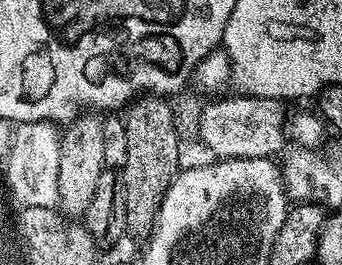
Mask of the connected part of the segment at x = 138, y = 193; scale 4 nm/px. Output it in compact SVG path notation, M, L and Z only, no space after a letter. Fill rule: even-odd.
M140 95L130 102L125 113L129 135L129 159L125 159L121 170L125 219L127 233L140 239L151 236L165 191L181 171L179 129L175 126L175 113L167 101L170 100L163 95Z

